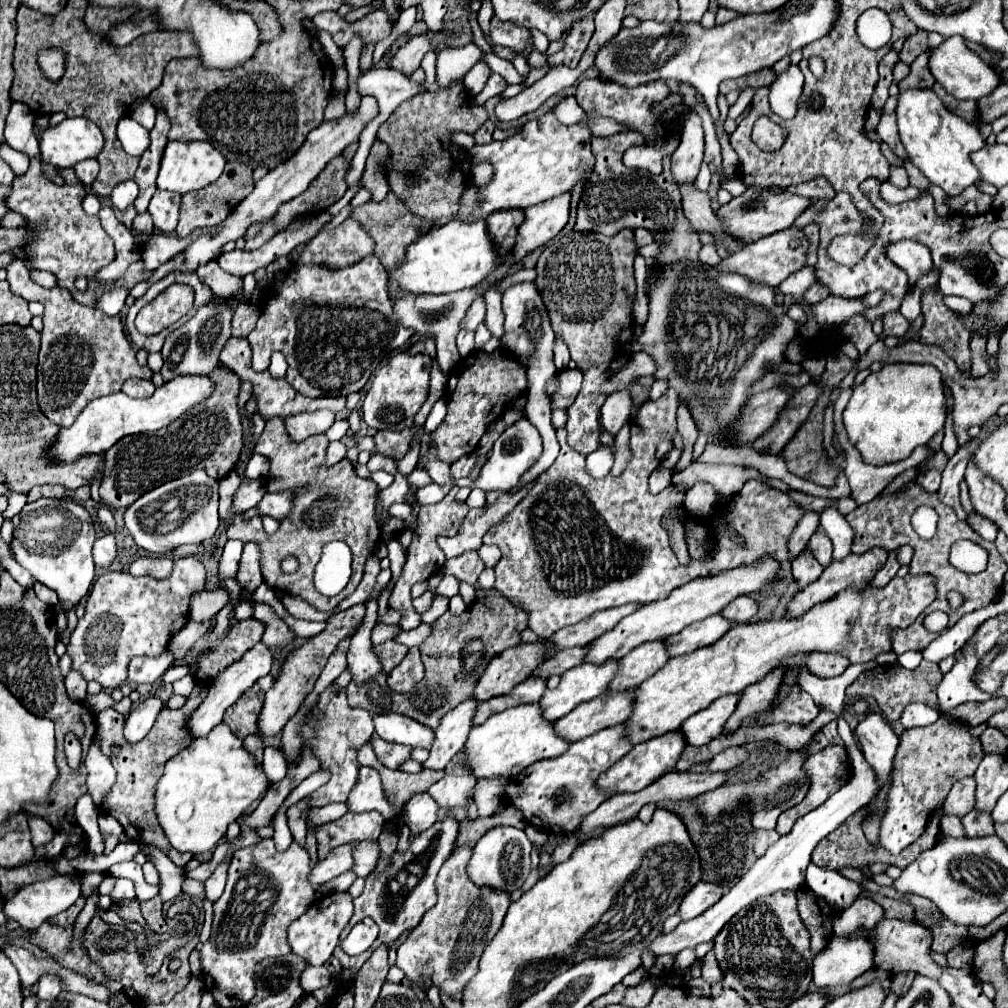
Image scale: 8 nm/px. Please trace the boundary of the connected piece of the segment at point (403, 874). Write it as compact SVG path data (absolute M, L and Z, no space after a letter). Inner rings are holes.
M448 816L440 822L434 822L434 826L430 826L428 830L420 832L414 842L410 844L410 848L400 854L400 852L394 852L392 856L392 864L388 866L388 870L378 876L378 878L372 878L368 876L366 878L366 888L364 892L354 898L354 916L350 918L348 926L342 930L340 940L346 938L346 934L350 932L350 928L360 922L362 918L370 916L378 926L380 926L380 934L376 938L376 942L362 954L358 956L349 956L337 946L333 952L333 955L338 958L341 965L344 968L352 968L354 972L360 970L360 966L368 960L368 956L380 946L380 944L388 944L392 946L394 940L404 932L404 930L410 930L414 926L418 926L420 918L424 916L426 910L430 910L432 906L436 906L438 902L438 894L436 894L436 876L438 876L438 870L440 866L446 862L446 858L452 854L454 850L454 842L456 842L456 834L458 834L458 820ZM390 898L400 898L400 904L396 900L390 900Z

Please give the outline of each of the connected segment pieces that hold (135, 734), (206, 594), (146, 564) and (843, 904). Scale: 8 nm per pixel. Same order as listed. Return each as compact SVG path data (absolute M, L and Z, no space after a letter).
M148 696L148 698L140 700L130 710L130 714L126 718L126 728L124 728L126 740L128 742L142 740L150 732L154 720L156 720L156 716L160 714L162 708L164 708L164 704L162 704L162 700L158 696Z
M220 588L220 590L202 590L196 592L190 600L190 620L194 622L204 622L204 620L212 620L214 614L224 608L228 602L228 590Z
M146 556L130 562L128 572L134 576L154 576L154 578L168 578L172 572L172 558L170 556Z
M810 864L806 869L806 886L830 902L830 906L836 906L836 910L850 908L860 894L858 882L844 878L840 872L818 868L816 864Z

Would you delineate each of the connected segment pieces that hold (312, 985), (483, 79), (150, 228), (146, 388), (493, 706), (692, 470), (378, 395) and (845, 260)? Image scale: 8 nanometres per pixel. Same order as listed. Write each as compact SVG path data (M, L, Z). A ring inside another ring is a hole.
M308 966L300 976L300 984L306 992L326 988L330 984L330 972L326 970L326 966Z
M480 60L480 62L476 62L476 64L468 70L468 74L464 76L464 86L466 86L466 88L472 88L472 94L476 96L476 94L486 86L490 74L492 74L492 70L490 70L490 66L486 64L486 60Z
M144 212L144 214L138 214L132 222L132 228L136 230L142 230L142 232L154 232L154 224L152 224L152 218L150 218L150 212Z
M132 378L132 380L124 382L124 386L122 386L122 392L132 398L148 398L154 394L154 390L156 390L154 382L142 380L142 378Z
M530 676L528 680L520 682L512 692L496 696L496 698L492 698L488 702L480 702L478 710L476 710L476 716L474 716L474 726L482 724L488 716L492 716L496 712L502 712L506 708L538 702L542 698L544 690L546 690L546 680L540 678L540 676Z
M692 464L688 466L686 470L682 472L676 472L672 476L672 484L678 488L678 490L688 490L694 480L704 480L704 482L710 482L714 486L714 490L720 494L720 496L732 496L732 494L738 494L740 488L744 486L746 480L760 480L764 481L766 477L762 475L756 468L742 468L742 466L710 466L710 464Z
M408 350L396 352L384 368L380 368L370 388L364 396L362 404L362 416L364 422L374 430L406 430L414 426L414 416L422 408L422 404L428 398L428 386L430 386L430 368L432 358L426 354L408 354Z
M861 228L860 234L857 235L835 237L830 244L830 248L828 248L828 256L832 260L836 260L838 264L844 264L844 266L858 264L873 245L873 239L865 240L861 236L865 229Z

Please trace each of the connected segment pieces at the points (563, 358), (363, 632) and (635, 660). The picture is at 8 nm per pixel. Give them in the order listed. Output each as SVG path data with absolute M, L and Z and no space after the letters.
M556 338L556 346L554 346L554 364L556 364L558 370L564 370L564 368L568 368L568 362L570 362L570 354L568 354L566 346L564 346L562 340Z
M378 599L366 602L366 618L362 620L356 634L350 638L350 646L348 646L346 670L350 672L352 682L356 682L358 686L362 686L364 682L368 682L378 674L384 674L382 662L374 654L372 642L370 642L370 632L376 626L376 618L378 618Z
M652 640L636 646L620 660L618 674L614 676L610 690L626 690L640 686L652 674L656 674L668 662L668 646L660 640Z

